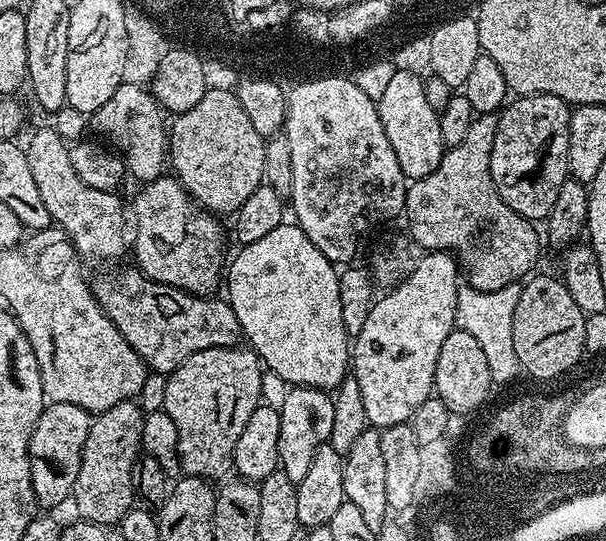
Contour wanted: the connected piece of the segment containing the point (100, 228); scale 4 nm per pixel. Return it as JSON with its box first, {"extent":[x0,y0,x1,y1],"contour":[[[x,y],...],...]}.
{"extent":[29,127,127,261],"contour":[[[45,127],[37,130],[32,139],[32,143],[37,145],[30,148],[29,158],[32,167],[32,174],[35,180],[35,187],[39,190],[39,197],[43,201],[44,207],[49,213],[50,220],[59,225],[61,231],[69,238],[73,246],[77,249],[77,254],[84,260],[105,261],[115,259],[122,255],[127,249],[127,235],[123,233],[123,203],[117,197],[117,193],[109,190],[99,191],[98,188],[89,187],[80,179],[75,172],[73,162],[67,145],[64,145],[60,135],[53,129]]]}

